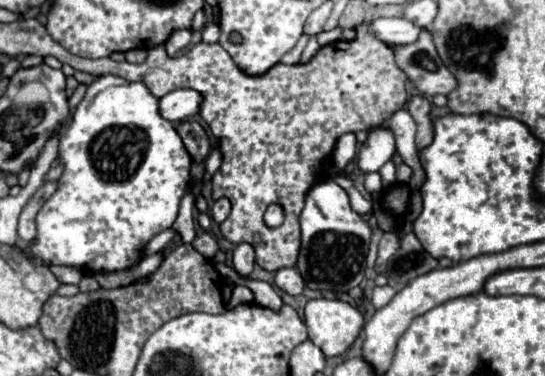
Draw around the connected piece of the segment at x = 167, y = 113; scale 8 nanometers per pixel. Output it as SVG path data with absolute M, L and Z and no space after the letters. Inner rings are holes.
M176 89L160 99L160 113L168 121L184 121L200 111L202 97L194 89Z

